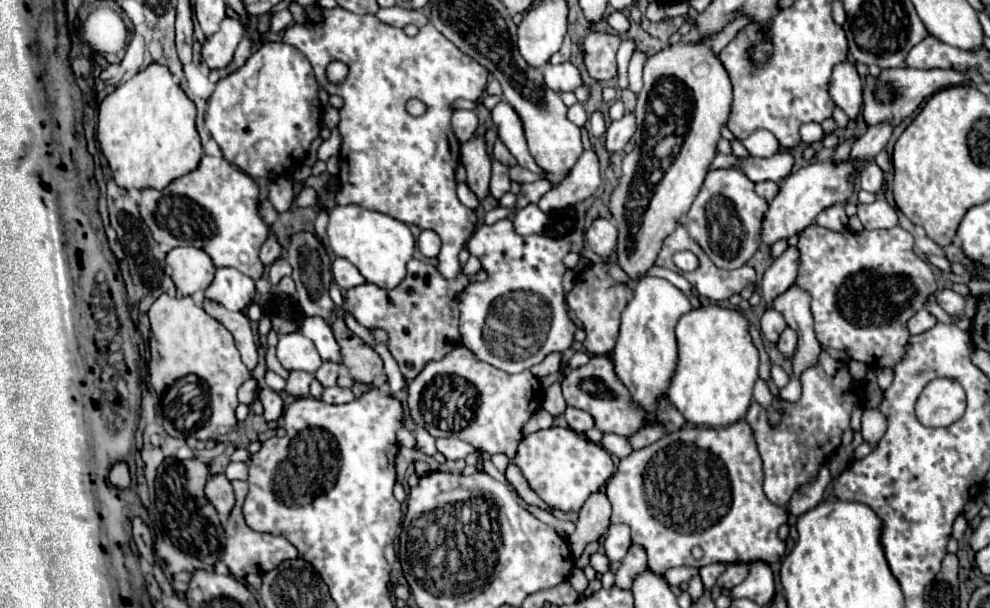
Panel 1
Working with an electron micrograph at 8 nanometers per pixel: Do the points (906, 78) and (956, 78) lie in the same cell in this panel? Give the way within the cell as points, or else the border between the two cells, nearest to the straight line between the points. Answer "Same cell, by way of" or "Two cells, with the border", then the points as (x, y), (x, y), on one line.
Same cell, by way of (953, 77)

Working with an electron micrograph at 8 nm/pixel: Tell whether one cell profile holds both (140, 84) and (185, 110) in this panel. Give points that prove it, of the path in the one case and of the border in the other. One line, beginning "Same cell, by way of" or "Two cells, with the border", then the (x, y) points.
Same cell, by way of (163, 98)

